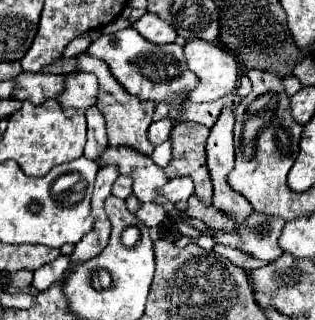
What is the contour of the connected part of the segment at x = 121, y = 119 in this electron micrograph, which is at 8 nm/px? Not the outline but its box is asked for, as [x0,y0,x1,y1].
[77,54,155,156]

